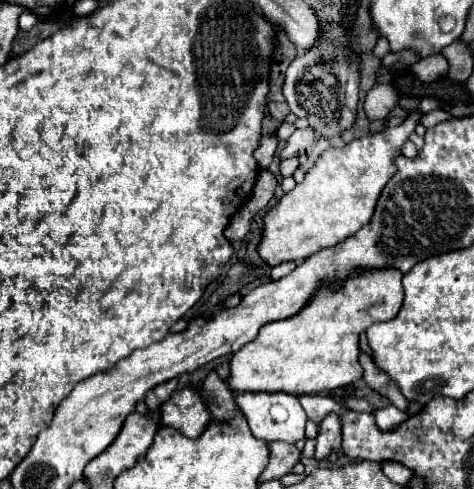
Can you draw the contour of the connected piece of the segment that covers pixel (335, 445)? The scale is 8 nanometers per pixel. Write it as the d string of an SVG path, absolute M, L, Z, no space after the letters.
M330 413L330 415L318 425L314 459L322 461L322 459L326 459L330 453L340 453L340 443L342 443L340 419L338 419L338 415Z

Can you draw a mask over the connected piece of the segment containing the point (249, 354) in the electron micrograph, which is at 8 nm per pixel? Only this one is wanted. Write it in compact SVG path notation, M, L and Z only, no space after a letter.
M396 269L362 271L362 273L356 273L356 277L352 275L344 283L344 289L340 291L330 291L330 289L318 291L312 297L312 301L306 305L306 309L302 309L288 321L280 321L280 323L272 321L272 325L264 325L256 341L250 341L248 345L244 345L232 355L230 377L228 377L230 389L250 391L250 393L282 391L292 395L310 395L310 393L334 391L336 387L344 387L348 383L362 379L364 369L360 367L360 361L358 361L360 333L368 329L372 323L394 319L396 309L402 307L402 299L404 299L402 273L398 273Z

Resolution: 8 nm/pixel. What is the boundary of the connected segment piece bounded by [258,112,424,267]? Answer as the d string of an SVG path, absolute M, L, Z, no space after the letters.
M419 112L410 114L398 127L354 139L340 149L326 149L316 159L314 167L306 171L304 181L290 193L284 193L280 203L274 203L262 217L264 231L258 241L260 259L270 267L280 265L282 261L298 261L310 257L318 249L334 247L366 225L384 185L396 173L394 157L400 155L402 143L415 131L423 115Z

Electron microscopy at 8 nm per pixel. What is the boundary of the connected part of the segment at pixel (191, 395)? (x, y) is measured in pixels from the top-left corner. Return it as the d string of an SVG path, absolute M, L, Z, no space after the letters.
M184 387L172 393L172 399L168 399L160 411L162 425L174 427L190 439L200 437L200 433L208 427L208 421L212 421L208 403L196 387Z

